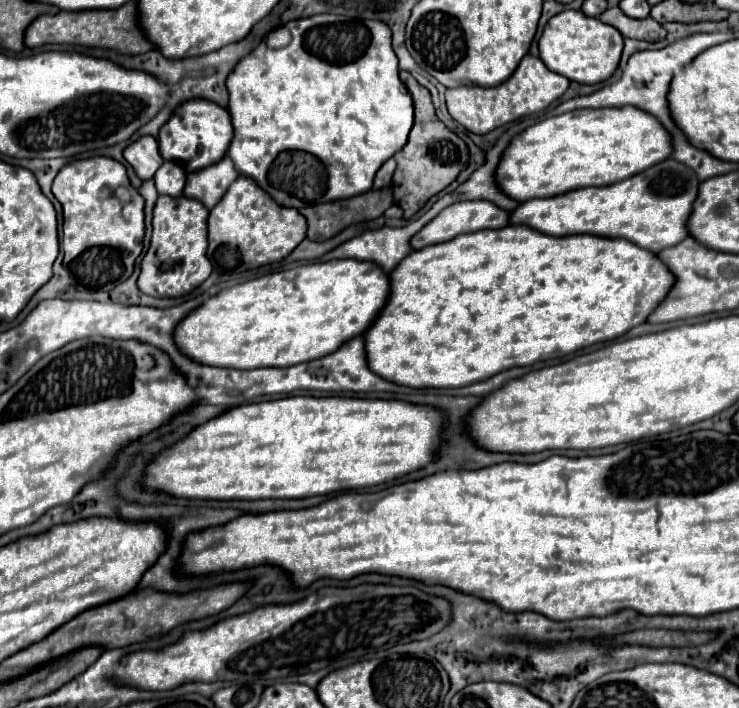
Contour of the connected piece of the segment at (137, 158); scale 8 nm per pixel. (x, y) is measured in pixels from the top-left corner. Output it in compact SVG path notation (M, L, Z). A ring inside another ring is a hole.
M150 135L140 137L138 141L130 143L124 149L124 159L132 165L132 169L136 171L136 175L142 181L152 179L156 169L164 163L164 159L160 157L160 151L158 151L158 141Z

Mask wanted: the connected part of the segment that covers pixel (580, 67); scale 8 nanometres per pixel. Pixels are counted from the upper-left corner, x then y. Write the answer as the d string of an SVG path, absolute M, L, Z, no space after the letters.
M562 11L546 23L538 49L540 59L550 71L582 85L594 85L610 79L616 71L624 49L624 37L614 27L602 23L600 19L586 17L582 11Z

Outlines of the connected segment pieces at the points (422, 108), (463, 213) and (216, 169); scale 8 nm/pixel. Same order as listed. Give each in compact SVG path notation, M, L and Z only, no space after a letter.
M400 71L400 79L408 87L412 99L414 99L414 109L416 109L416 121L410 131L408 143L394 155L398 167L394 171L394 181L392 181L392 191L394 191L394 201L404 209L404 219L410 219L432 195L440 193L446 189L462 169L468 165L468 147L466 143L452 133L450 129L444 127L444 123L436 117L434 105L430 91L422 87L410 73Z
M460 201L446 207L436 219L412 239L414 249L422 249L434 243L444 243L460 233L472 233L480 229L496 229L510 223L510 213L496 207L492 201Z
M230 157L206 167L204 171L188 173L184 195L190 199L198 199L206 209L212 209L228 191L228 187L236 181L238 173L232 165Z

